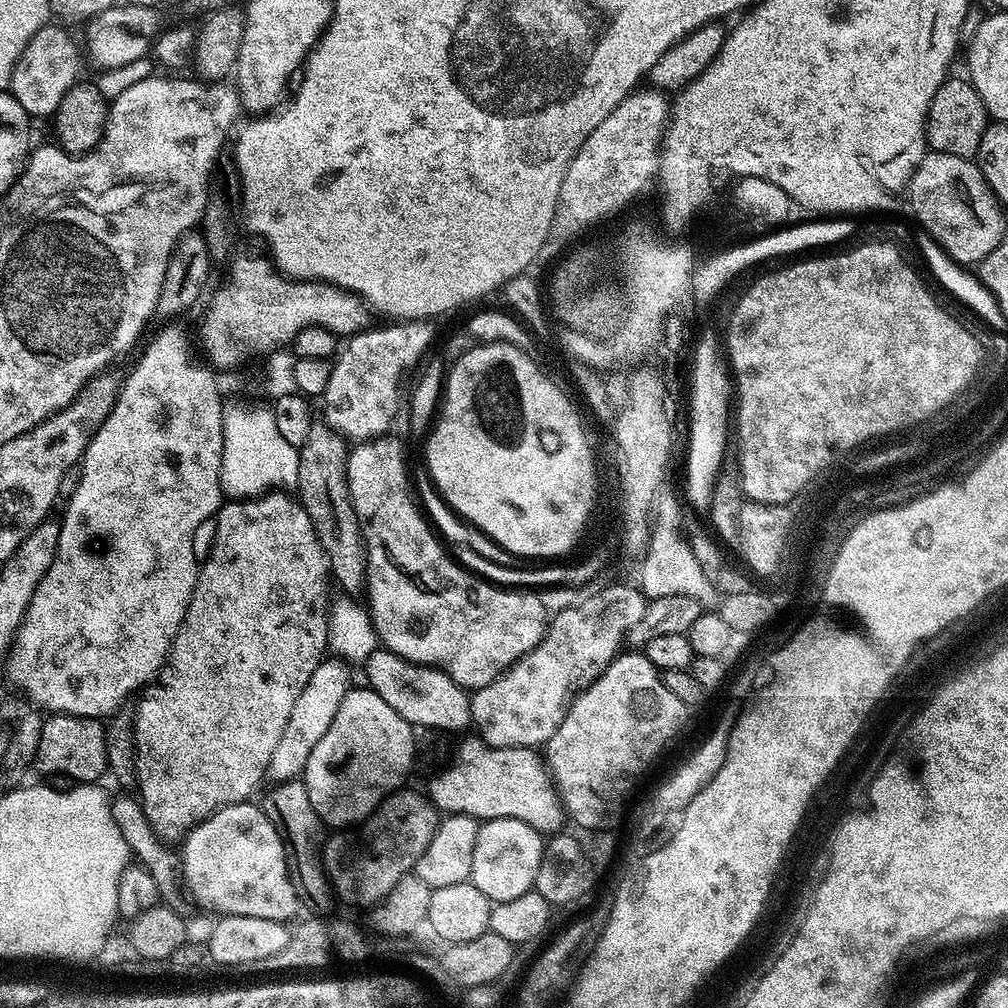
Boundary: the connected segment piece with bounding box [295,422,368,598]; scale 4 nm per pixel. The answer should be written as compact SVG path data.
M324 422L313 423L310 438L299 448L298 482L295 491L298 499L310 514L314 530L322 542L322 550L328 559L328 571L331 579L341 588L348 598L360 598L365 595L368 586L368 546L354 514L348 485L348 454L346 440L333 431Z

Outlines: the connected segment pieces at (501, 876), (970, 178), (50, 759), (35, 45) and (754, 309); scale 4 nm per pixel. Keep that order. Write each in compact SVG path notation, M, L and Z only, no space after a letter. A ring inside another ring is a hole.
M504 818L483 821L474 846L471 883L493 903L508 902L535 887L545 841L536 828L520 819Z
M925 151L924 157L912 171L906 200L907 196L912 203L912 212L921 224L919 227L928 232L951 259L963 266L979 265L1006 235L1005 209L990 190L975 159Z
M49 715L38 729L36 756L34 752L37 770L44 772L45 777L61 772L77 782L99 781L99 776L109 771L104 729L105 725L99 719L90 716Z
M45 24L38 30L38 34L34 34L34 38L30 38L26 50L22 50L12 71L11 94L18 98L22 110L26 110L32 118L51 117L58 110L58 102L66 98L66 90L70 90L78 83L76 63L82 60L81 49L77 41L76 44L72 41L70 33L55 28L54 24Z
M864 244L861 248L852 248L849 252L838 253L837 256L820 256L817 260L804 260L801 264L792 264L789 268L778 269L777 272L769 271L766 275L766 283L756 284L753 292L748 292L748 295L742 295L740 300L731 305L731 308L732 317L728 320L728 358L726 354L726 364L730 369L731 379L734 381L734 396L736 399L734 404L734 424L735 426L737 424L737 428L734 436L739 441L740 447L738 450L740 490L749 501L754 503L758 503L760 500L785 500L787 496L792 496L792 492L796 492L796 488L800 488L800 484L804 484L804 480L808 480L808 476L812 476L812 472L816 472L816 467L820 464L820 460L825 460L828 457L828 452L848 448L848 444L857 444L859 440L864 440L864 436L872 436L876 432L884 432L884 428L897 428L898 425L904 424L904 420L916 420L916 416L924 416L924 412L932 412L937 406L944 404L944 400L948 400L948 396L953 396L958 390L962 390L962 386L972 376L973 368L976 368L977 364L976 344L972 344L972 340L968 340L968 333L973 329L964 324L960 325L932 297L931 290L920 281L919 274L904 261L903 254L892 244Z

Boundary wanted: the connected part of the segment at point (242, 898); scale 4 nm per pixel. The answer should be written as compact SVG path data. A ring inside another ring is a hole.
M252 803L231 804L220 808L213 816L207 816L189 829L182 840L184 849L180 852L180 872L184 875L184 884L193 902L208 912L216 912L220 916L249 916L288 922L302 908L302 901L292 885L286 866L284 843L278 830L270 818L266 818L263 807L259 803Z

